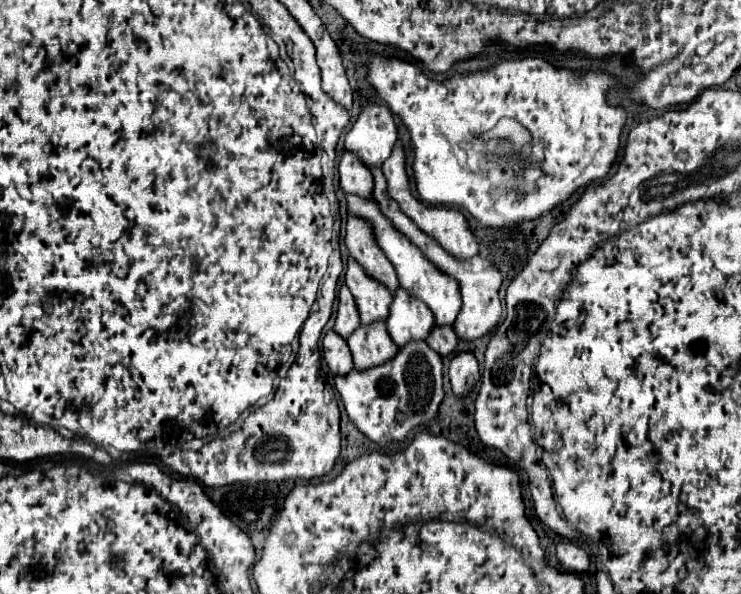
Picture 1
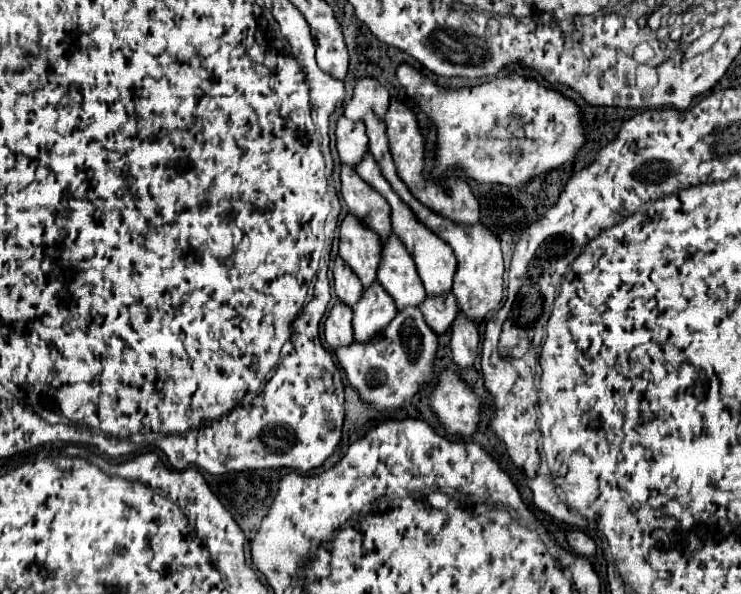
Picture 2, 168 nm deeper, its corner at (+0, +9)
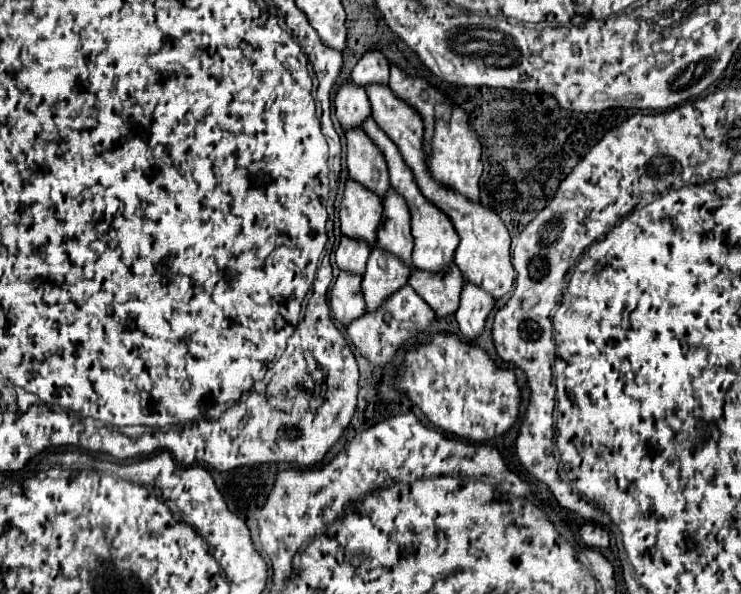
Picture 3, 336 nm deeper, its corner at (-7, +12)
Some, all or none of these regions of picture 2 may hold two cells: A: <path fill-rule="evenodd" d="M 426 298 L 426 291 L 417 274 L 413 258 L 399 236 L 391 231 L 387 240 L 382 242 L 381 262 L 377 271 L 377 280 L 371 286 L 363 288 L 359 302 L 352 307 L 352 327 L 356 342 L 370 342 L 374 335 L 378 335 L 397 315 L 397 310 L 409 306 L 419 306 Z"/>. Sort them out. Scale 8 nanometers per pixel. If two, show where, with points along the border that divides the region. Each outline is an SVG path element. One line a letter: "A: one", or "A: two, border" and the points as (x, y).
A: two, border (377, 279), (388, 294), (398, 309)

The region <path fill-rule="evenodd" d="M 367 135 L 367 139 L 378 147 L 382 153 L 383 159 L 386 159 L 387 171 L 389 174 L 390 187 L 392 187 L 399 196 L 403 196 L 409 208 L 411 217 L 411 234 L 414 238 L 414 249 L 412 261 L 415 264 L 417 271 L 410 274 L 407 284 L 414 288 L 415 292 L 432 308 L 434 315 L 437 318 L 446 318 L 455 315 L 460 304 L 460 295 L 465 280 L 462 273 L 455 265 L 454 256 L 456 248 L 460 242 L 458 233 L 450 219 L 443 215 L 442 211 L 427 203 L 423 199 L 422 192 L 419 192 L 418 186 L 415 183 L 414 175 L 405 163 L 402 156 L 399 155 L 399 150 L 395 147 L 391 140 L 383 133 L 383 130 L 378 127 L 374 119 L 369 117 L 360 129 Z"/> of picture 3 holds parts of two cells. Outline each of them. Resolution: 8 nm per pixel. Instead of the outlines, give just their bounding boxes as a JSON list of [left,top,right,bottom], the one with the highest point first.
[[360,117,460,275],[407,265,464,318]]

